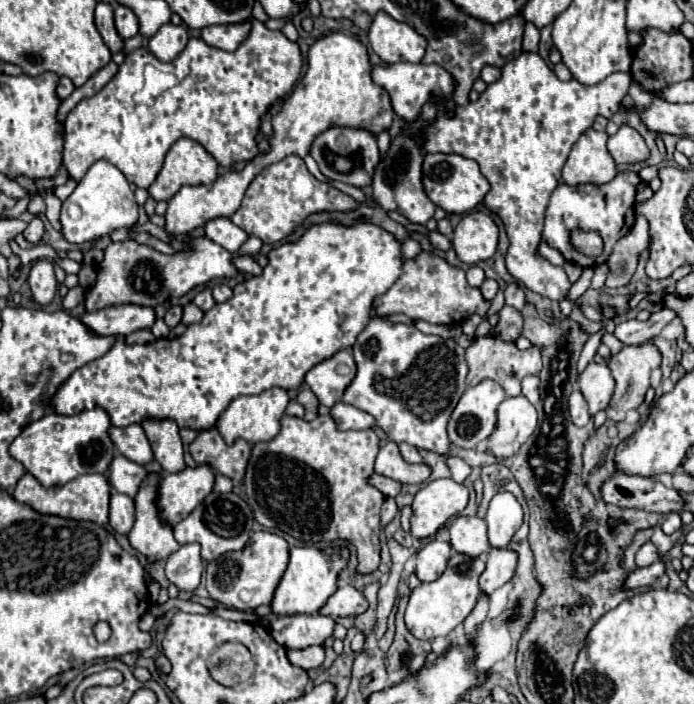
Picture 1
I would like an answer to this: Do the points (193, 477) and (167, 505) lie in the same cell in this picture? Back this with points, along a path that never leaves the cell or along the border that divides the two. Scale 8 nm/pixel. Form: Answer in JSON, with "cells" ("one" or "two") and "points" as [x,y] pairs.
{"cells":"one","points":[[180,495]]}

